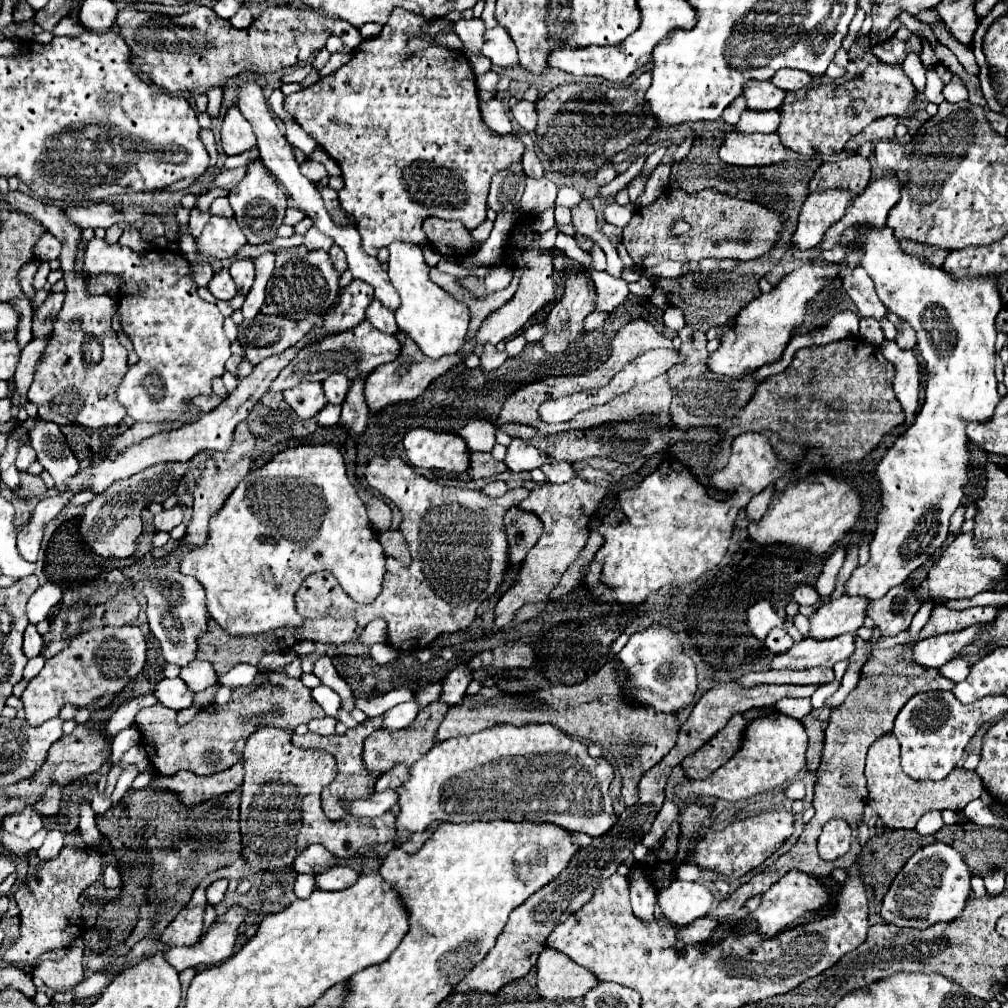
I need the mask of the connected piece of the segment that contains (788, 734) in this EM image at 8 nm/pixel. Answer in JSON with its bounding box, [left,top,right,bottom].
[676,711,808,802]

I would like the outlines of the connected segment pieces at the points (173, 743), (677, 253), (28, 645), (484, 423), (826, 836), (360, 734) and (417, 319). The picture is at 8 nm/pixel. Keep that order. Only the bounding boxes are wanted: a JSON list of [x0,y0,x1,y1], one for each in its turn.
[[134,672,324,776],[622,190,782,268],[24,624,44,658],[458,420,498,452],[820,820,850,860],[292,716,382,820],[388,240,470,358]]

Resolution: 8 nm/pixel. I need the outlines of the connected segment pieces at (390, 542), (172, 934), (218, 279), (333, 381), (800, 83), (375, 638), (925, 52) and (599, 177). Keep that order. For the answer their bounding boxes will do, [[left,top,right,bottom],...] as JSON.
[[378,530,410,566],[160,902,204,946],[208,268,236,300],[322,374,350,404],[772,68,812,90],[360,620,386,644],[920,39,939,70],[594,164,618,186]]

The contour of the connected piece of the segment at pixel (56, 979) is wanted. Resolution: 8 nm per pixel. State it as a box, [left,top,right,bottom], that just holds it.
[32,934,84,992]

